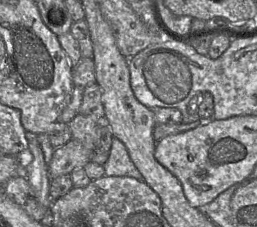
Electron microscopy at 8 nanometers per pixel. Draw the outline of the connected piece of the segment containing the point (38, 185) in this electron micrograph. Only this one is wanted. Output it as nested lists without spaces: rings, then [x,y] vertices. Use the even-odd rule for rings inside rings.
[[[26,131],[26,137],[28,139],[28,150],[32,157],[31,163],[25,169],[26,178],[39,203],[44,207],[51,207],[52,200],[49,193],[51,178],[48,173],[48,165],[45,163],[37,135]]]

